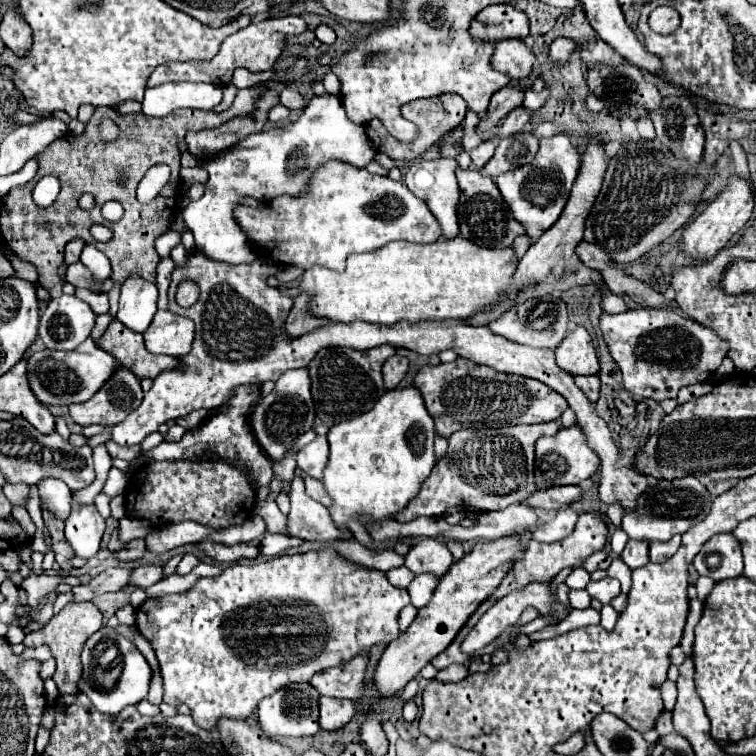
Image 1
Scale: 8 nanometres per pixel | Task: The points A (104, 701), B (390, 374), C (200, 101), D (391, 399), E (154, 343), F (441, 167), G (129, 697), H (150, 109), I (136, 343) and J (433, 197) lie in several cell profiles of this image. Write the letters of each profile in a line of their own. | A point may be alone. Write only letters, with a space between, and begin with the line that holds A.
A G
B
C H
D
E
F J
I

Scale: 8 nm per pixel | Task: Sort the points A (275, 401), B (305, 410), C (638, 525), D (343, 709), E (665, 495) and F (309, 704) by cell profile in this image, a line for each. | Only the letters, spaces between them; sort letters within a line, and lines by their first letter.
A B
C E
D
F

